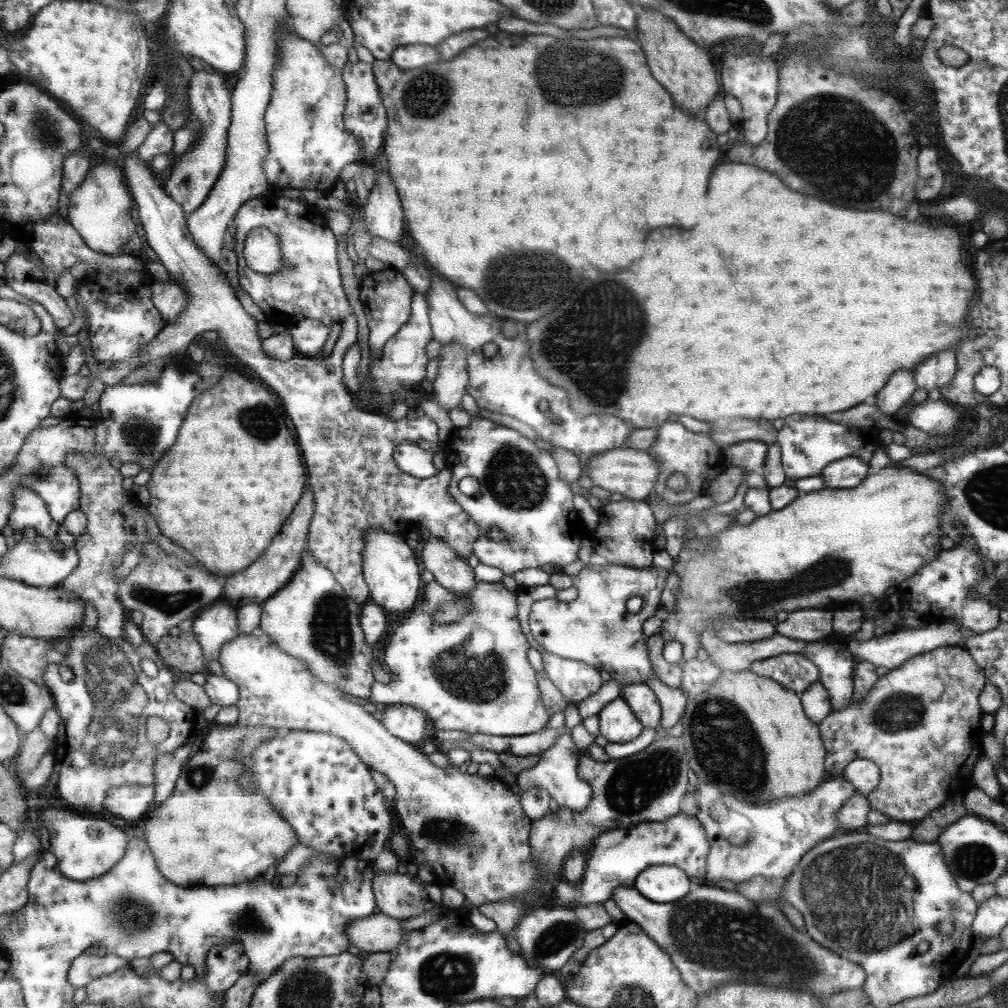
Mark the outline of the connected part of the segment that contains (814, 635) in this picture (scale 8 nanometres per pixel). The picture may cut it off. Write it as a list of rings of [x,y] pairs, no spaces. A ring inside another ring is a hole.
[[[801,609],[789,612],[785,621],[777,622],[774,629],[793,640],[813,642],[833,632],[832,609]]]

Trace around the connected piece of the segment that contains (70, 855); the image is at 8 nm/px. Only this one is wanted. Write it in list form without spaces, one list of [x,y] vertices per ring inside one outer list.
[[[47,808],[43,814],[43,834],[40,836],[44,852],[51,852],[58,869],[69,880],[96,879],[106,875],[126,855],[129,845],[127,834],[105,820],[91,820],[75,814],[67,814],[57,808]]]

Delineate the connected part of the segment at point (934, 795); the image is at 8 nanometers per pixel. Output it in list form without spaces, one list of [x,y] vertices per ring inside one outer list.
[[[962,645],[944,646],[935,650],[921,653],[911,658],[908,658],[901,666],[888,670],[883,676],[878,677],[874,681],[874,687],[870,690],[865,698],[861,701],[851,700],[851,705],[847,709],[841,711],[833,711],[826,719],[818,725],[818,733],[821,735],[821,740],[826,749],[826,770],[831,774],[831,777],[842,776],[847,765],[851,760],[864,759],[873,762],[879,768],[880,781],[878,785],[867,795],[867,800],[871,809],[880,812],[887,816],[890,820],[899,822],[909,822],[909,820],[921,820],[925,815],[941,807],[952,796],[961,793],[967,781],[970,781],[970,774],[973,766],[983,754],[982,726],[979,725],[979,720],[982,719],[981,705],[978,702],[979,694],[983,687],[986,686],[985,672],[974,663],[973,657]]]

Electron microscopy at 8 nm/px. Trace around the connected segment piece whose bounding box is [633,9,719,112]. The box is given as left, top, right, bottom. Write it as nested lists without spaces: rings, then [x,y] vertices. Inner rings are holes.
[[[637,10],[635,34],[637,42],[643,44],[643,52],[647,52],[647,64],[651,64],[651,72],[655,72],[655,80],[687,108],[687,112],[697,112],[705,108],[714,99],[719,86],[715,80],[715,70],[711,60],[705,54],[705,46],[697,46],[670,18],[654,10]]]

